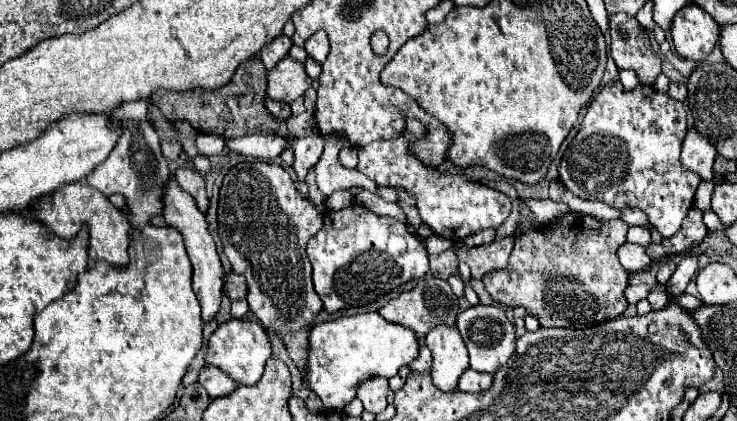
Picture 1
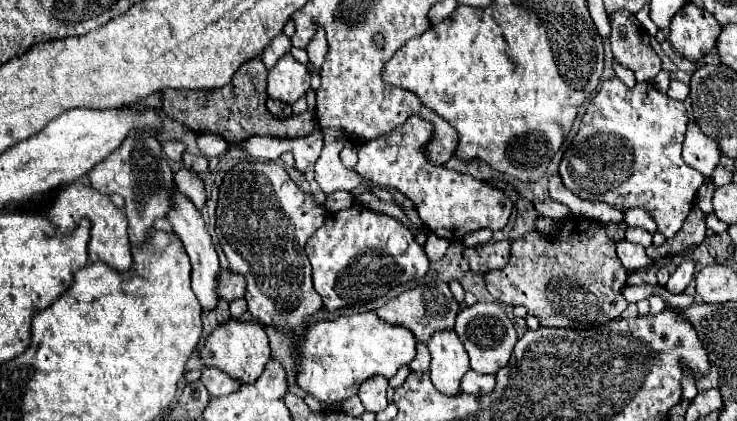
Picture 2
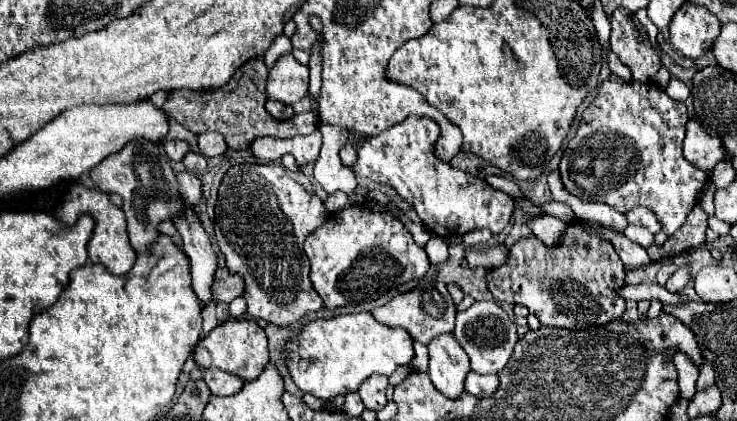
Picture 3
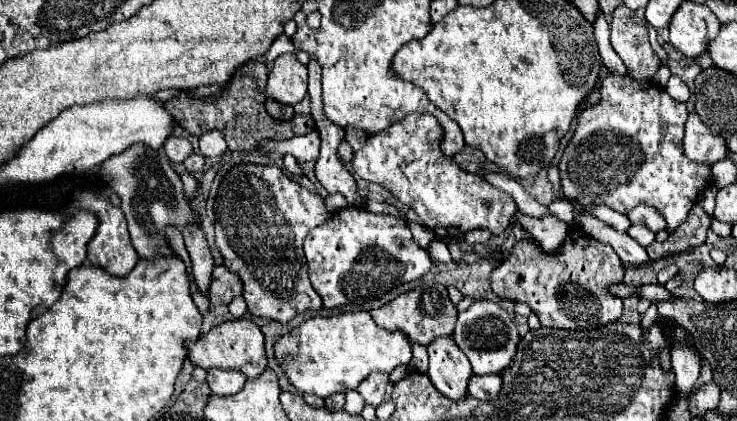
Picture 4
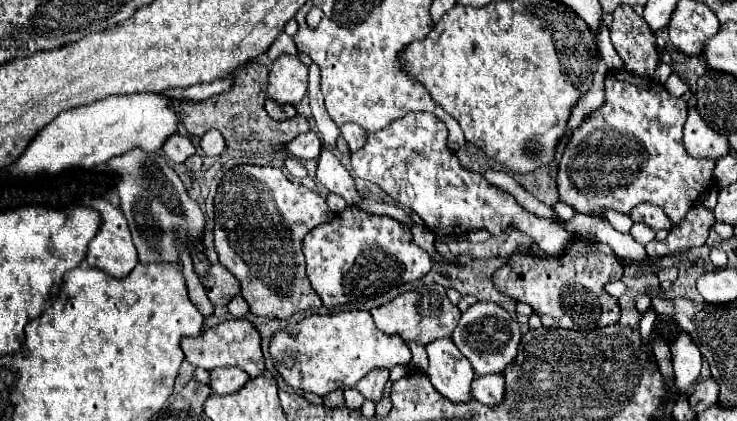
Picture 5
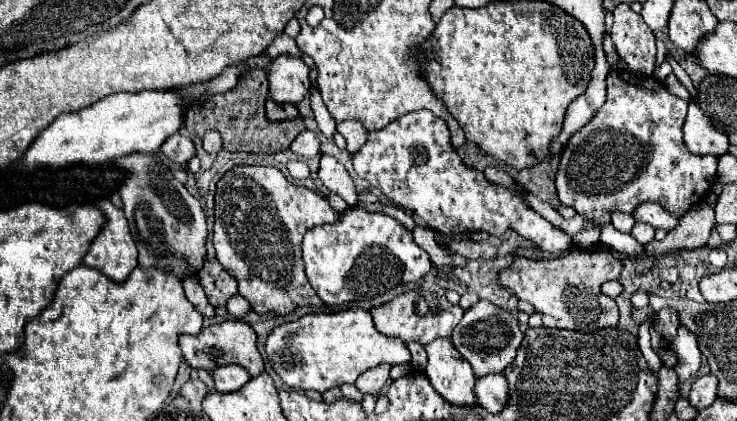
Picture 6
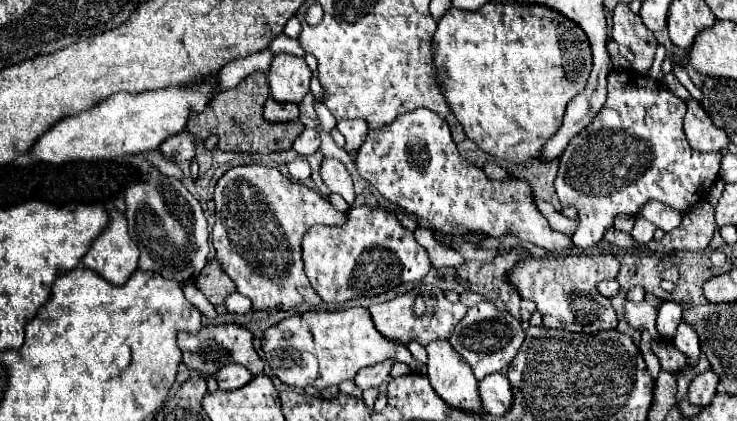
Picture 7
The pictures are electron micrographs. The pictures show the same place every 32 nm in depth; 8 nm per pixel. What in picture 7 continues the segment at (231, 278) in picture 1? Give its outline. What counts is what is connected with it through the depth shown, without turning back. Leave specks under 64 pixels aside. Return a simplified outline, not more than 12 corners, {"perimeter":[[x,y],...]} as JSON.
{"perimeter":[[208,260],[196,286],[214,306],[236,292],[216,260]]}

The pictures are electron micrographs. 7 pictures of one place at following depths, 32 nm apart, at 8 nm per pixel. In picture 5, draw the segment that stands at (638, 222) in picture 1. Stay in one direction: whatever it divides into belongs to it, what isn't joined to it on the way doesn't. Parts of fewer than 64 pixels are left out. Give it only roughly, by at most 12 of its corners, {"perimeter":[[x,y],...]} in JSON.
{"perimeter":[[638,204],[630,212],[652,230],[672,230],[670,218],[658,206]]}

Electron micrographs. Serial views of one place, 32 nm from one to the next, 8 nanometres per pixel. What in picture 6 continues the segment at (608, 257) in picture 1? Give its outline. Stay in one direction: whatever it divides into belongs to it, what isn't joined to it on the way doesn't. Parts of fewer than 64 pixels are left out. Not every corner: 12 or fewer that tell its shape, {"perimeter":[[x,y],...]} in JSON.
{"perimeter":[[608,250],[532,260],[500,276],[546,328],[616,326]]}

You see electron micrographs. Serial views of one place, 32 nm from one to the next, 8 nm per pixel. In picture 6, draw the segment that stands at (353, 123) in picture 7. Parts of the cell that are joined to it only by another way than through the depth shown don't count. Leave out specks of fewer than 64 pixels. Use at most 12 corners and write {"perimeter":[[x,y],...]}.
{"perimeter":[[348,120],[336,128],[346,138],[350,154],[366,142],[368,130],[362,122]]}

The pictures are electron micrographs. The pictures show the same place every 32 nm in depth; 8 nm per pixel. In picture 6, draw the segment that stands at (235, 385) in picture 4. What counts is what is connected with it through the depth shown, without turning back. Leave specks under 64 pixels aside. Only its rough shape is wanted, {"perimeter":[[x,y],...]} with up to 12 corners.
{"perimeter":[[236,364],[216,368],[216,390],[234,392],[250,380]]}

